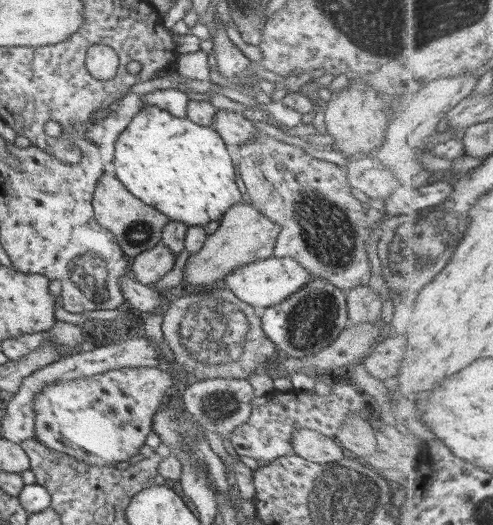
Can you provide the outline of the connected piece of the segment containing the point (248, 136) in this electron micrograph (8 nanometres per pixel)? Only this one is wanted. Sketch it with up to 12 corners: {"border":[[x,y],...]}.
{"border":[[215,109],[213,129],[227,145],[247,145],[257,135],[251,121]]}

